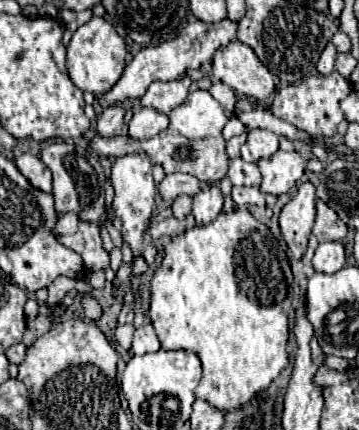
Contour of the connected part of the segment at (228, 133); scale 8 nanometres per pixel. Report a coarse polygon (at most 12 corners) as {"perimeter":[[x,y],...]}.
{"perimeter":[[231,118],[222,134],[226,140],[245,132],[237,118]]}

